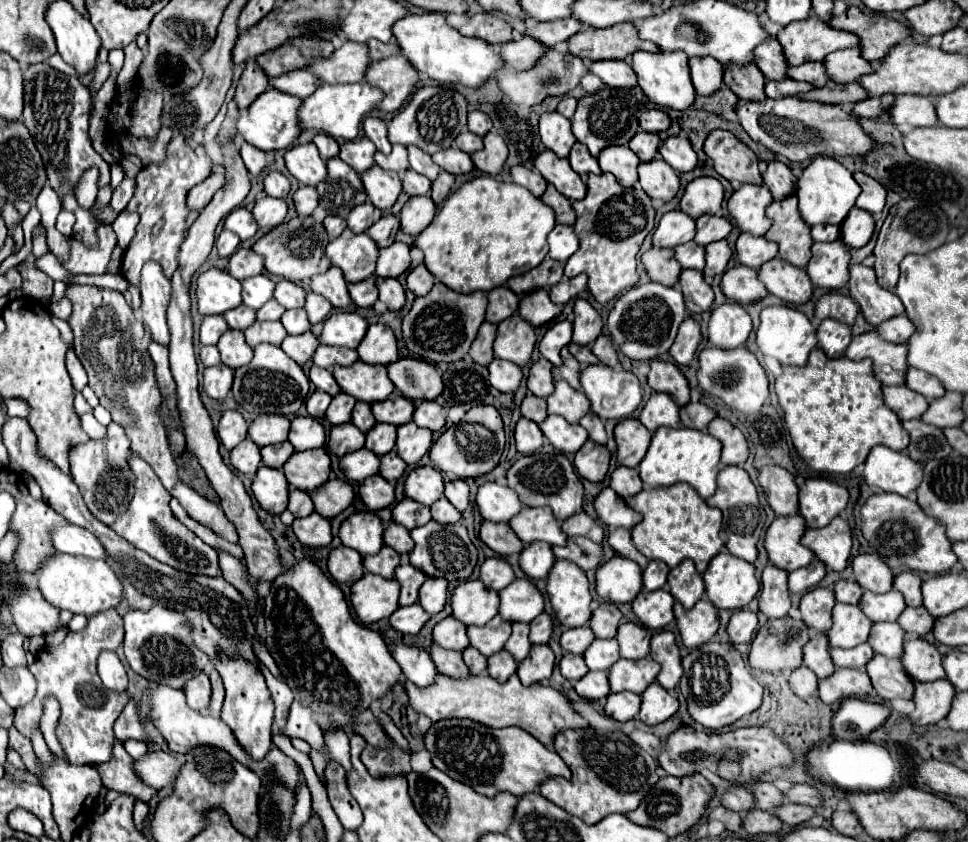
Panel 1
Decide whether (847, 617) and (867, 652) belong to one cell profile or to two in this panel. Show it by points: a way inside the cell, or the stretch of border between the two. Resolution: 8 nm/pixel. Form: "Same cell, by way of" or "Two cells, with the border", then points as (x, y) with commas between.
Two cells, with the border (832, 648), (854, 648), (855, 646), (868, 642)

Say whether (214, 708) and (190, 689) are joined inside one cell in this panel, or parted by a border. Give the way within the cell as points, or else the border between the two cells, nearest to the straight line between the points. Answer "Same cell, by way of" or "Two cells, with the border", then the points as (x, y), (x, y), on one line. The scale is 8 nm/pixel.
Two cells, with the border (206, 713), (212, 694), (209, 675)

